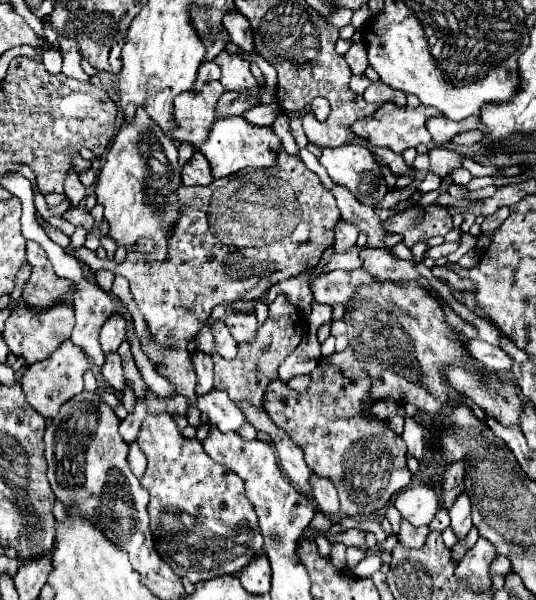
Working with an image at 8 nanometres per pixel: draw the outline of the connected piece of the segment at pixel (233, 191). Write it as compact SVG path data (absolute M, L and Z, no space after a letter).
M281 150L281 154L279 154L277 166L273 166L273 168L247 168L247 170L237 172L237 174L233 174L233 176L213 180L209 186L191 186L191 188L187 188L187 186L183 184L183 186L177 190L177 196L179 196L179 220L177 220L177 224L171 228L171 236L167 236L167 250L169 250L169 252L167 252L167 260L163 260L163 262L159 262L159 264L151 264L151 262L145 258L147 254L151 254L151 252L155 250L155 244L151 244L151 240L139 240L139 244L127 254L127 258L125 258L121 264L117 264L115 260L110 260L109 258L100 259L96 256L95 251L89 250L84 246L76 248L74 250L74 256L78 260L80 259L88 264L95 271L102 269L109 270L115 272L115 274L121 274L121 276L125 276L125 278L129 280L133 300L135 300L137 308L141 310L141 314L143 314L143 318L145 318L145 324L147 324L147 338L149 338L149 340L159 340L159 344L167 344L167 348L171 348L171 352L167 352L167 360L163 360L163 368L157 368L157 372L159 372L163 378L167 378L167 380L171 382L171 386L175 388L177 394L183 394L183 396L187 396L187 398L191 400L186 418L189 425L197 427L201 420L200 412L195 402L195 368L191 368L191 356L189 356L189 350L187 350L187 342L203 328L203 324L207 322L211 310L213 310L217 304L221 304L223 300L255 300L255 298L261 298L273 284L279 284L279 282L283 282L283 280L295 278L295 276L303 274L305 270L313 268L313 266L319 262L323 250L325 250L329 244L333 244L333 228L335 228L335 224L339 222L341 216L339 216L339 208L337 208L337 204L335 204L333 194L323 188L319 176L317 176L315 172L307 170L307 166L305 166L299 158L289 156L289 154L283 152L283 150Z

